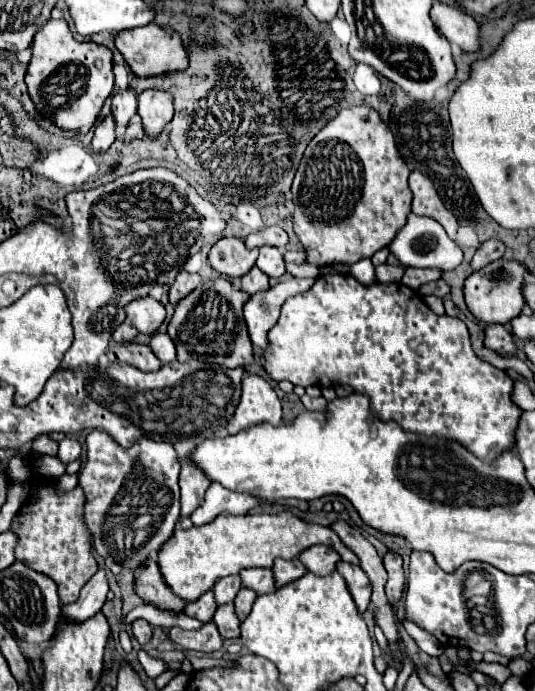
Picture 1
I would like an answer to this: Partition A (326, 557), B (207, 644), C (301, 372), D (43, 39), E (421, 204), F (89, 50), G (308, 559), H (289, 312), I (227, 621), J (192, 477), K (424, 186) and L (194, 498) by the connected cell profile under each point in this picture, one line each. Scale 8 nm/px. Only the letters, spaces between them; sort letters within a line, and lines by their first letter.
A G
B
C H
D F
E K
I
J L

